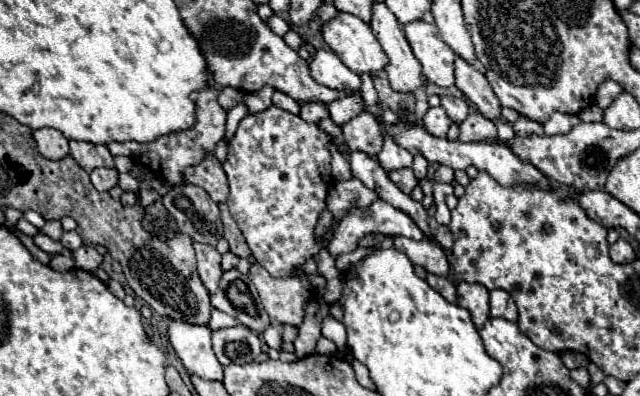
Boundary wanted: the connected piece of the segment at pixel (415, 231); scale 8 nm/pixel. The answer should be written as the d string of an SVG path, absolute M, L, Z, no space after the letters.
M377 199L375 203L371 203L367 209L353 209L353 213L347 213L343 217L343 221L337 225L337 229L333 231L333 237L327 233L329 237L329 253L333 257L341 255L341 253L347 253L347 251L353 251L357 247L357 241L367 235L367 233L383 233L383 235L403 235L403 237L409 237L409 239L415 239L415 241L421 241L425 239L425 233L417 227L417 223L407 215L403 213L401 209L395 209L393 205Z

